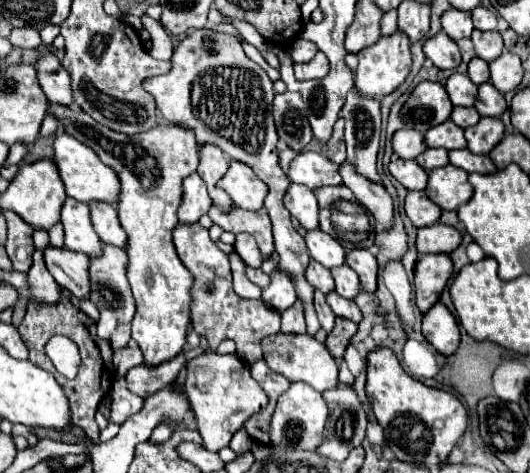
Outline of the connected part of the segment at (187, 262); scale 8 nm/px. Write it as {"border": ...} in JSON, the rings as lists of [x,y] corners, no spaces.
{"border":[[[178,223],[174,227],[174,245],[180,261],[194,275],[194,285],[190,291],[194,331],[208,337],[210,349],[216,349],[224,339],[232,339],[236,343],[236,353],[244,363],[252,365],[260,361],[264,355],[260,341],[262,337],[280,331],[280,313],[272,311],[272,307],[262,301],[242,299],[234,293],[228,255],[218,249],[218,245],[210,239],[208,229],[200,223]]]}

